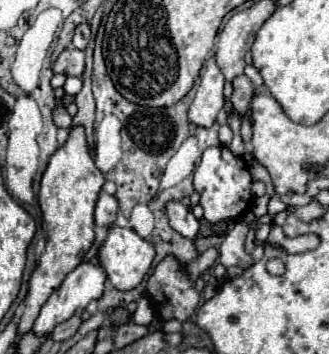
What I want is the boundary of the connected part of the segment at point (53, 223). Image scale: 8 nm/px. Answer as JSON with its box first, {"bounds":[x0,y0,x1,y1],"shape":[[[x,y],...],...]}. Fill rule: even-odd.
{"bounds":[18,127,104,337],"shape":[[[72,127],[66,145],[62,145],[52,157],[42,175],[38,203],[42,209],[42,217],[50,229],[46,239],[46,249],[38,259],[36,271],[32,271],[28,283],[28,297],[24,303],[24,311],[18,323],[18,337],[24,337],[32,331],[34,321],[38,317],[40,307],[46,299],[62,285],[64,277],[82,261],[84,253],[94,243],[94,207],[98,201],[98,193],[102,191],[104,175],[96,169],[94,159],[90,157],[84,129]]]}

